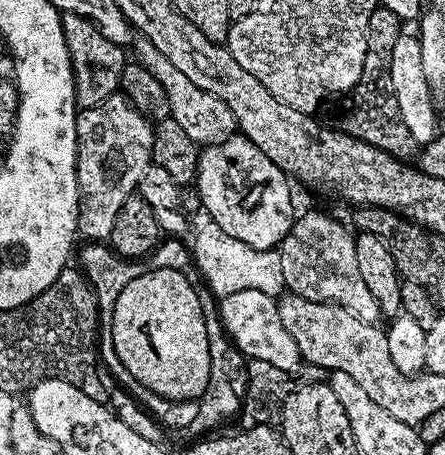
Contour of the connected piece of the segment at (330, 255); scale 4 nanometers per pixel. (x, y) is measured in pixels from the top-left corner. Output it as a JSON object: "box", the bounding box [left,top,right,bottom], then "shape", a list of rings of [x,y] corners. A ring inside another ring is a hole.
{"box":[277,213,381,323],"shape":[[[300,213],[277,247],[284,284],[290,293],[305,300],[331,302],[353,312],[353,316],[361,320],[378,323],[381,318],[379,305],[361,276],[361,268],[357,268],[355,238],[348,230],[327,214]]]}

